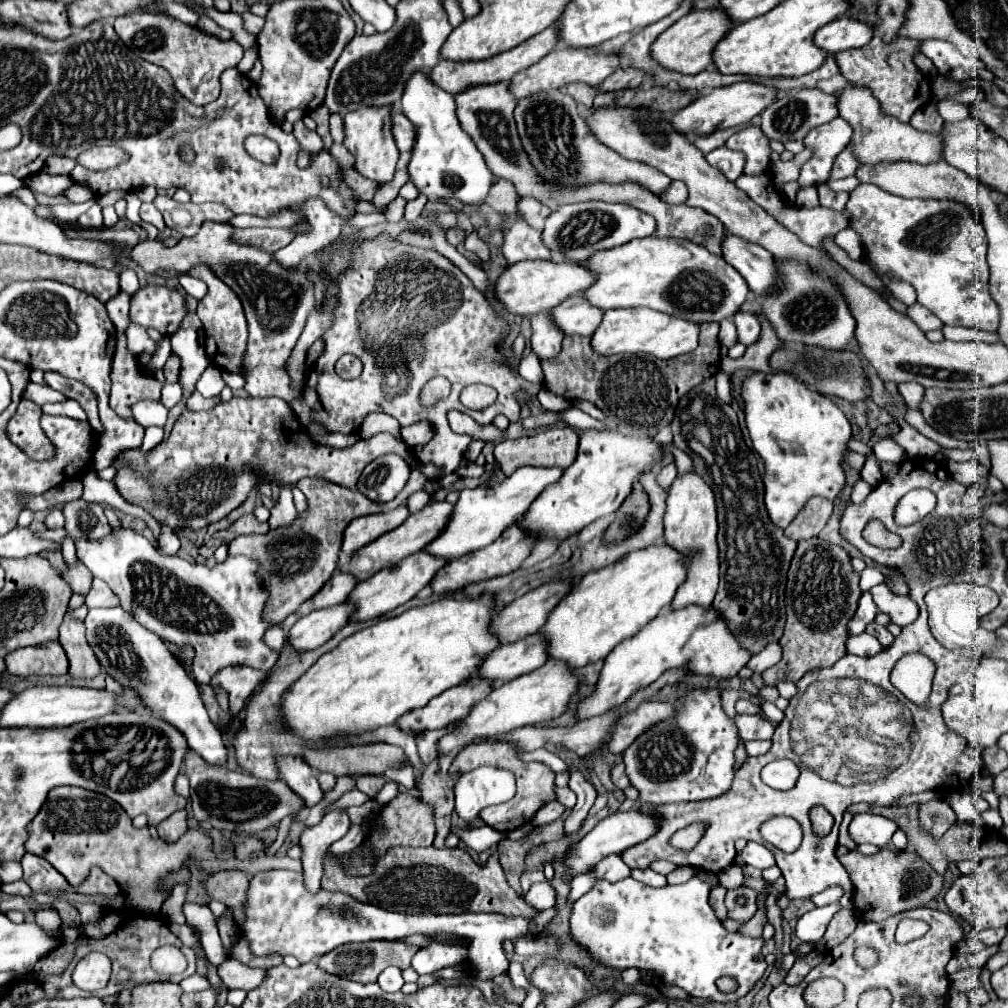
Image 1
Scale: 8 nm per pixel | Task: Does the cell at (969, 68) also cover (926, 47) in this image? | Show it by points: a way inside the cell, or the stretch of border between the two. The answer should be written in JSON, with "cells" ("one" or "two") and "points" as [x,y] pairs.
{"cells":"one","points":[[944,48]]}

